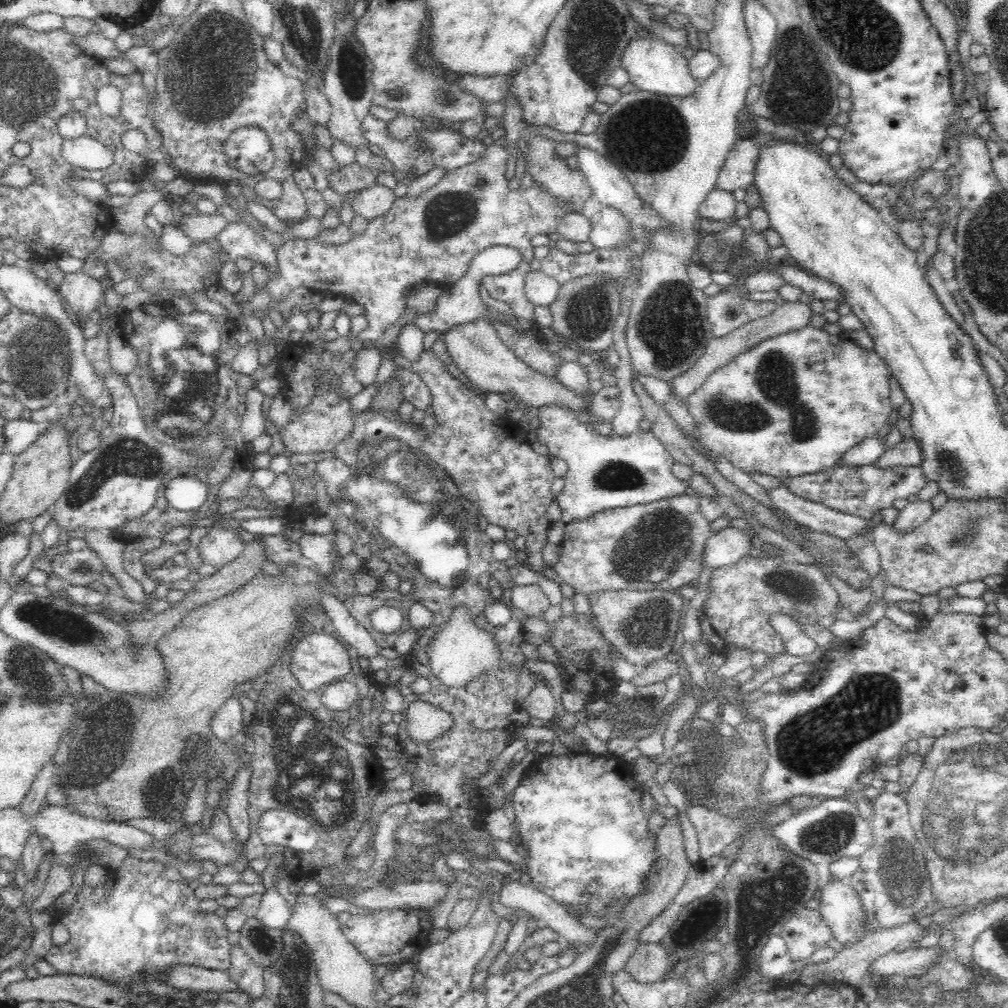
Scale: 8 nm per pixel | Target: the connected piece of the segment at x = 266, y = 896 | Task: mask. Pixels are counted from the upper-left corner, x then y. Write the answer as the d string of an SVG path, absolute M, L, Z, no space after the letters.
M266 888L256 913L257 920L268 928L284 930L290 916L292 914L286 899L276 889Z

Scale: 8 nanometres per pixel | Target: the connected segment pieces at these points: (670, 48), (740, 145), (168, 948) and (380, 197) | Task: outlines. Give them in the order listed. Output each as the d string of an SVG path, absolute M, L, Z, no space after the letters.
M636 34L622 54L621 66L628 71L629 82L634 85L635 89L661 96L691 96L702 82L692 77L688 69L688 59L678 53L675 45L656 37L640 38Z
M756 136L736 141L720 169L715 187L733 192L737 188L746 189L753 186L756 162L758 162Z
M127 854L119 867L110 870L106 882L98 884L96 888L84 883L70 910L60 912L56 920L70 931L70 940L62 946L54 946L45 960L58 974L88 976L116 984L132 984L138 978L148 978L146 972L164 972L178 964L228 970L232 946L224 920L214 913L203 912L195 890L171 881L165 870L161 862L142 860Z
M376 184L355 194L352 191L348 192L345 194L345 198L348 199L355 214L359 214L369 221L374 217L380 219L392 206L395 196L392 189L382 184Z

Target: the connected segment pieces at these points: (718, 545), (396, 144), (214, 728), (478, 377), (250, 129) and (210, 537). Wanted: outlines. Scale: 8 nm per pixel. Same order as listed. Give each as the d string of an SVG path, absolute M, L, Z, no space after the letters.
M728 526L710 535L703 552L703 566L718 569L737 563L746 554L756 553L746 533L738 528Z
M368 113L361 120L361 129L365 141L368 144L376 144L384 150L386 158L393 164L393 168L398 171L401 170L416 170L418 174L426 174L428 170L434 168L434 166L444 166L446 170L456 171L457 168L464 167L465 164L474 163L480 158L484 158L486 152L486 146L483 142L480 142L478 138L462 138L458 132L452 132L452 130L428 130L428 128L422 128L418 132L418 138L416 134L406 138L406 140L390 140L388 138L388 132L386 132L386 122L374 118L373 115Z
M230 697L215 713L210 729L213 737L227 744L232 736L238 737L243 728L242 705L238 697Z
M485 317L476 318L476 320L465 322L464 324L457 324L450 330L443 333L443 339L451 356L452 362L461 370L479 390L488 392L512 392L513 395L519 396L522 400L522 406L546 407L546 406L560 406L570 409L570 411L578 414L580 411L588 411L590 418L593 420L593 413L591 412L592 395L585 396L581 392L575 392L572 388L562 384L556 377L550 378L545 373L538 372L537 369L530 368L524 361L520 360L502 341L497 334L497 329L494 325L486 320Z
M244 126L234 130L222 145L228 163L242 173L265 173L274 166L275 156L270 139L258 126Z
M212 528L200 539L197 547L202 562L220 569L236 560L245 547L237 532L238 529Z

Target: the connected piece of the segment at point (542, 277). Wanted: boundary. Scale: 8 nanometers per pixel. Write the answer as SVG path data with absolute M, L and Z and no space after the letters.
M531 269L524 279L526 303L532 303L536 307L550 306L556 300L560 285L542 271Z

